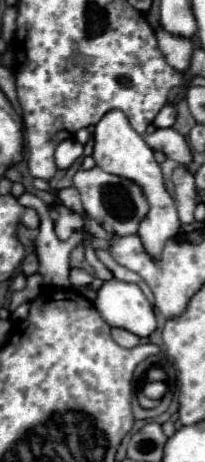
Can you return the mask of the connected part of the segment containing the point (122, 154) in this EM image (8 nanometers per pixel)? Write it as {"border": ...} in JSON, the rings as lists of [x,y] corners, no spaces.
{"border":[[[113,109],[113,111],[105,113],[105,117],[95,125],[93,137],[95,137],[93,159],[95,159],[97,167],[101,167],[107,173],[113,173],[113,175],[119,175],[119,177],[125,177],[125,179],[135,181],[143,189],[143,193],[147,195],[151,209],[149,209],[147,217],[141,221],[139,239],[141,239],[143,247],[147,249],[147,253],[153,259],[159,259],[161,257],[161,251],[163,251],[163,245],[177,235],[177,231],[181,227],[181,221],[177,217],[175,203],[173,203],[171,195],[165,189],[163,175],[161,175],[161,169],[159,169],[159,163],[153,157],[153,151],[145,143],[143,135],[139,135],[131,127],[127,115],[123,111],[119,111],[119,109]]]}

